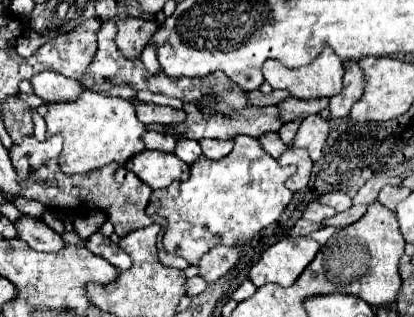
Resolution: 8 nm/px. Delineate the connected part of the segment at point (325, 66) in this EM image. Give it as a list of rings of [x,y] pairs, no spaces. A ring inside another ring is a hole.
[[[325,48],[323,54],[315,62],[311,62],[307,66],[301,66],[301,68],[285,68],[277,60],[267,60],[263,64],[263,76],[271,84],[271,88],[273,90],[287,90],[293,98],[331,98],[331,96],[341,92],[343,74],[345,74],[343,62],[329,48]],[[315,92],[321,92],[321,94],[315,94]]]

